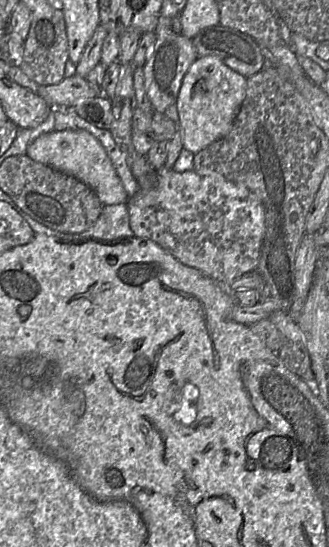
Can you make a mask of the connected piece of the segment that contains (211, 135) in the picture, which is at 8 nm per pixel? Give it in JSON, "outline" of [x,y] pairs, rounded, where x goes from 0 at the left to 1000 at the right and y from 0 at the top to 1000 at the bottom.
{"outline":[[[660,102],[602,104],[562,135],[535,185],[556,271],[596,282],[684,250],[748,176],[751,143],[696,124]]]}

